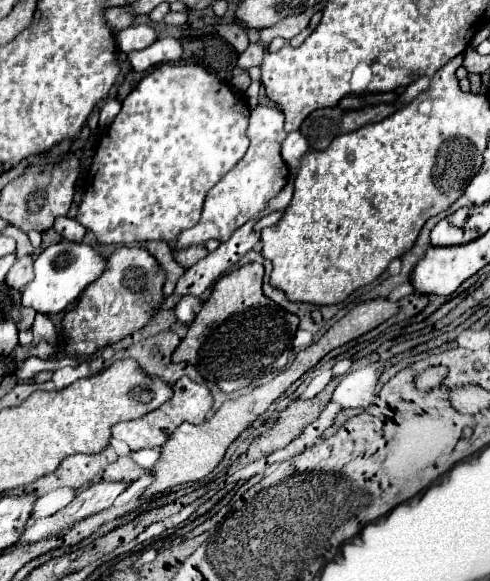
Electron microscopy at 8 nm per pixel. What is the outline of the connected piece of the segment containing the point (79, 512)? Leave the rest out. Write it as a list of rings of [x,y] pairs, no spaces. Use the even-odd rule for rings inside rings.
[[[98,482],[98,484],[90,484],[86,490],[82,490],[70,502],[70,506],[66,506],[58,514],[32,522],[24,530],[24,534],[22,534],[22,538],[18,542],[20,544],[36,542],[36,540],[40,540],[40,538],[44,538],[48,534],[62,532],[62,530],[74,526],[76,522],[96,514],[96,512],[106,510],[108,506],[112,506],[116,496],[122,494],[128,486],[130,486],[130,482]]]

